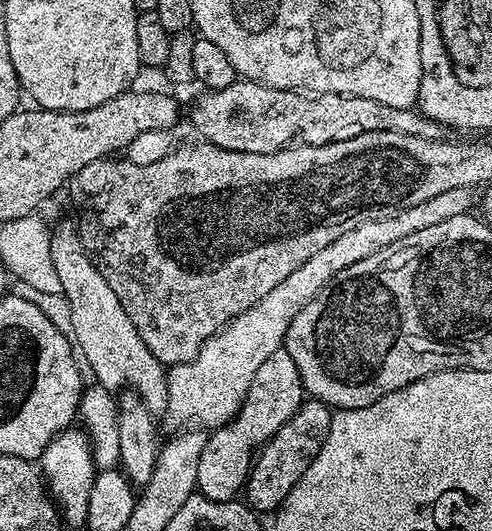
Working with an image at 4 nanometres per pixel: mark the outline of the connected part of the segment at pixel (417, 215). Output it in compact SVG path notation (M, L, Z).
M467 188L446 190L430 198L430 202L418 202L418 206L401 208L393 215L374 218L370 222L362 222L362 226L354 226L354 230L346 230L346 234L330 242L326 250L318 250L314 258L302 262L302 266L298 266L290 278L278 282L278 286L274 286L266 298L218 329L192 355L191 360L171 365L166 372L166 415L172 430L185 426L215 430L229 423L243 406L250 382L254 382L254 374L258 374L258 366L262 366L270 354L281 351L284 335L294 314L298 314L306 302L313 300L338 273L354 266L354 262L362 262L362 258L370 258L370 254L378 254L378 250L418 230L426 230L437 222L446 222L446 218L471 213L472 194Z

